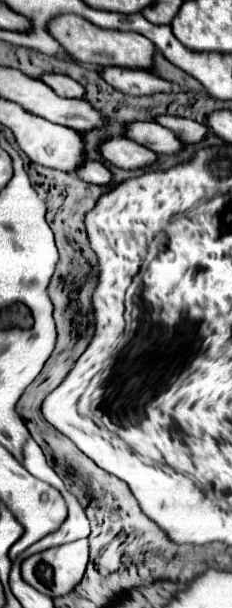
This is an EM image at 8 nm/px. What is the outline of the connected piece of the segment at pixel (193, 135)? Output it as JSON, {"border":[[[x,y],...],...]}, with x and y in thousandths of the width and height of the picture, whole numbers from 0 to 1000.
{"border":[[[685,191],[685,204],[746,214],[746,220],[797,237],[858,237],[909,217],[901,207],[875,207],[806,194],[754,194],[754,191]]]}

